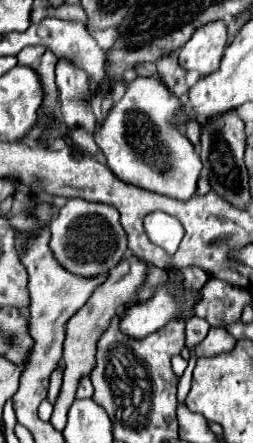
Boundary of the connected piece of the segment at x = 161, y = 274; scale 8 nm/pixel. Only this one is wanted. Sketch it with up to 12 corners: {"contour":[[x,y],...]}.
{"contour":[[149,264],[146,284],[161,286],[168,273]]}

